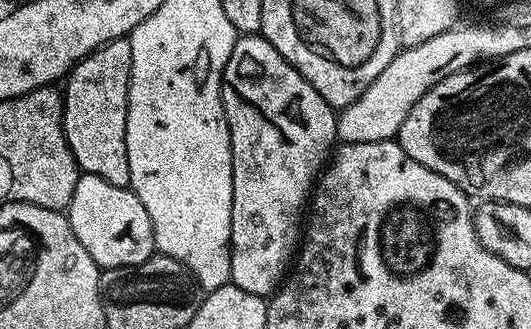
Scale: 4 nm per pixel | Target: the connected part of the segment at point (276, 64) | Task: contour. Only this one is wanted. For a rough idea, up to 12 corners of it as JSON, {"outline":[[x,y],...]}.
{"outline":[[261,35],[223,72],[230,284],[266,298],[336,110]]}

